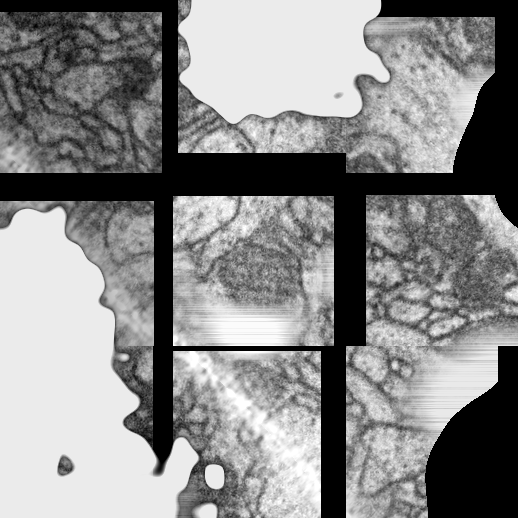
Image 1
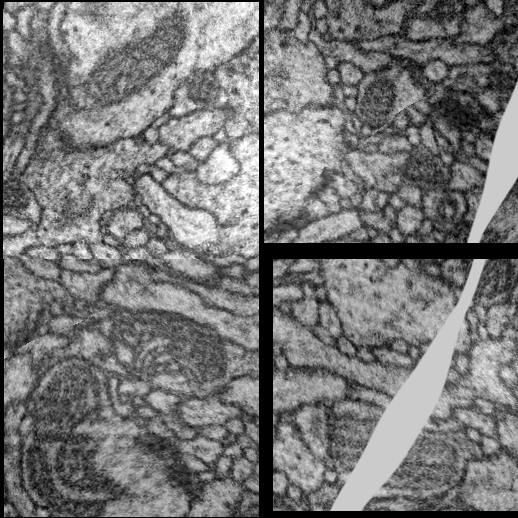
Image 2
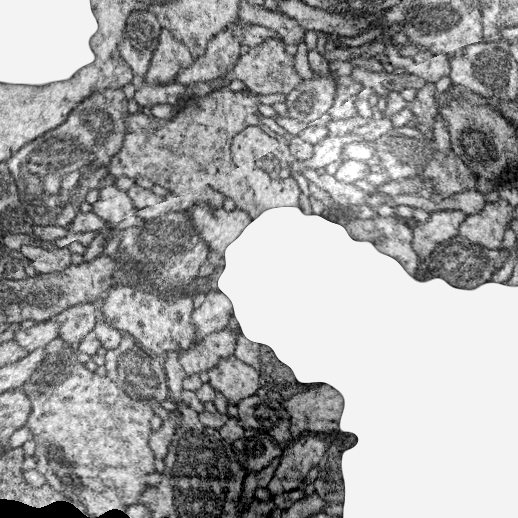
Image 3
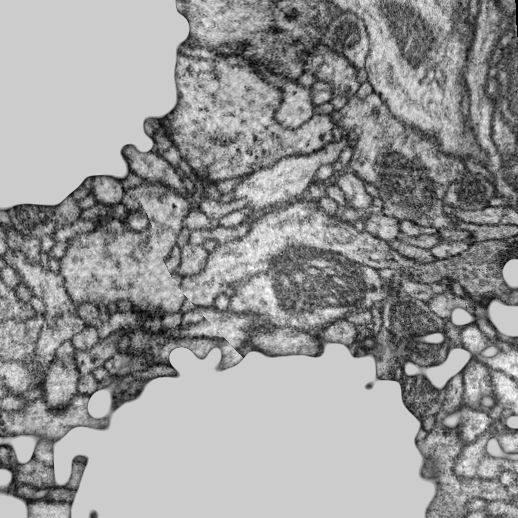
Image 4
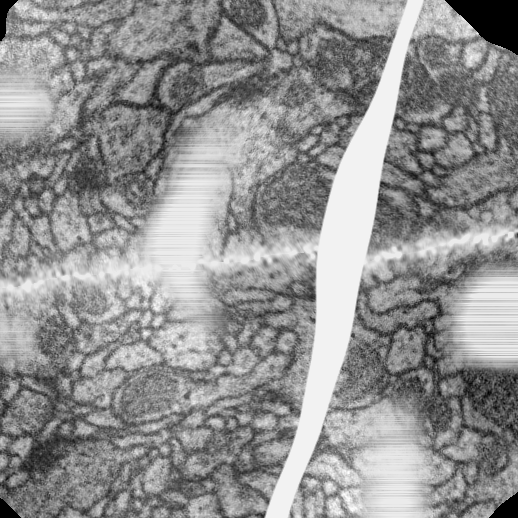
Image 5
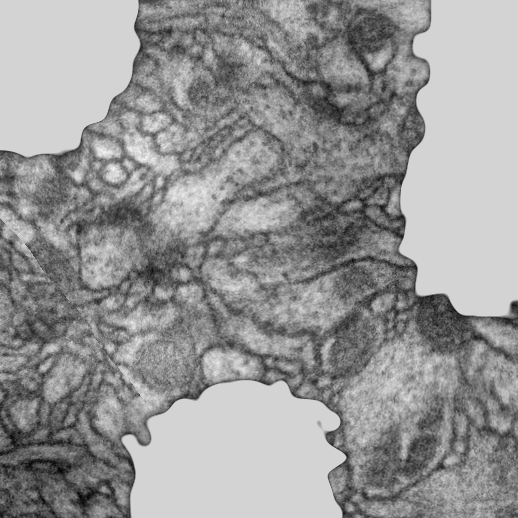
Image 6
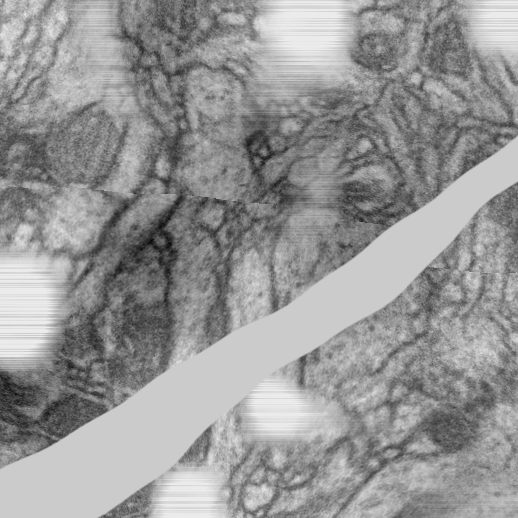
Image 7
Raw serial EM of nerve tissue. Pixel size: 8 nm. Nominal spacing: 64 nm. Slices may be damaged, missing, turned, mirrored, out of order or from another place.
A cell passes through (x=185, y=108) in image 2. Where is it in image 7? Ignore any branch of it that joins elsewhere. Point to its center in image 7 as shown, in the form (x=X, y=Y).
(x=445, y=433)

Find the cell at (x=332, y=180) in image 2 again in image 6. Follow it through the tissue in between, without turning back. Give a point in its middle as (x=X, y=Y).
(x=171, y=140)

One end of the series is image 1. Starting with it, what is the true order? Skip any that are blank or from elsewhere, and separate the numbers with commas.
1, 5, 3, 6, 7, 4, 2

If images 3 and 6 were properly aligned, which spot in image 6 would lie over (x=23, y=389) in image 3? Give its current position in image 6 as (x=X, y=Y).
(x=467, y=335)

